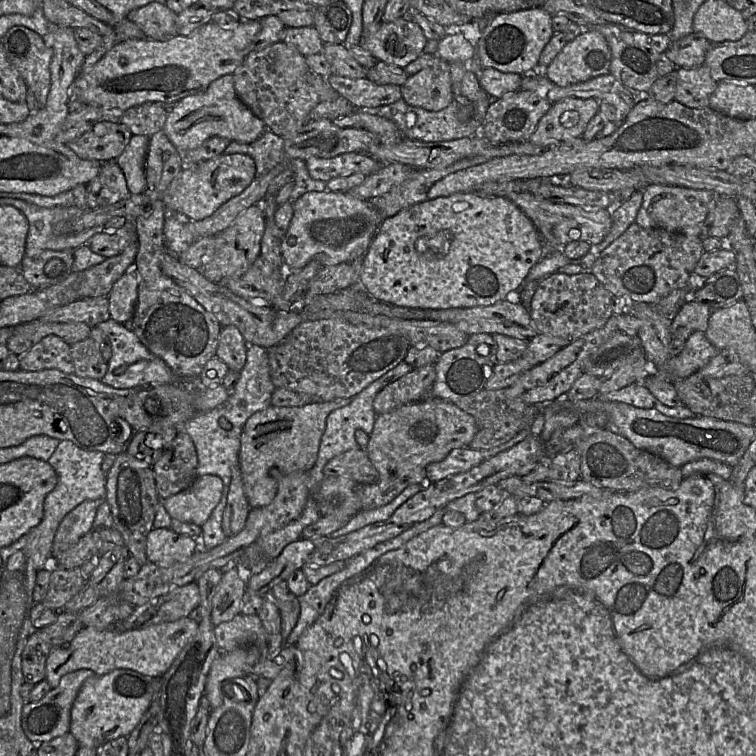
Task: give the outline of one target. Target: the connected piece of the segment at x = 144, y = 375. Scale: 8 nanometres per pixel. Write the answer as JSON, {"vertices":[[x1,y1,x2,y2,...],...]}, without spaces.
{"vertices":[[112,318,96,325,109,338,112,346,112,356,107,362,108,368,101,382,117,389,129,389,144,385,161,384,192,384,198,378,180,379,171,368,159,357,152,354,140,341,133,330,128,330,123,324]]}

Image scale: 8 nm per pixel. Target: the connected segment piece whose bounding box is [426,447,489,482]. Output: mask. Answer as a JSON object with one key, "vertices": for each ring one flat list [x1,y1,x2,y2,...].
{"vertices":[[471,447,453,449,442,461,427,465,427,482,437,482,454,474,466,472,488,458,486,450]]}

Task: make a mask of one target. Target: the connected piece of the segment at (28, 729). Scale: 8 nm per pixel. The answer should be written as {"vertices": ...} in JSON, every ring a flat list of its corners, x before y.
{"vertices":[[80,669,62,676,59,685,52,688,37,702,25,702,21,714,21,727,30,741,39,745,69,732,71,708,83,683,96,675,92,670]]}

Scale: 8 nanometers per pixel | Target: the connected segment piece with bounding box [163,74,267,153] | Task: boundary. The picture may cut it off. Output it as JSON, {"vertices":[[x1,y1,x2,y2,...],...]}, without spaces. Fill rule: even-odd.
{"vertices":[[233,74,222,76,211,82,203,92,171,105,163,128,168,139,181,153,198,147,214,136,239,143,251,143,266,130,265,123,238,97]]}

